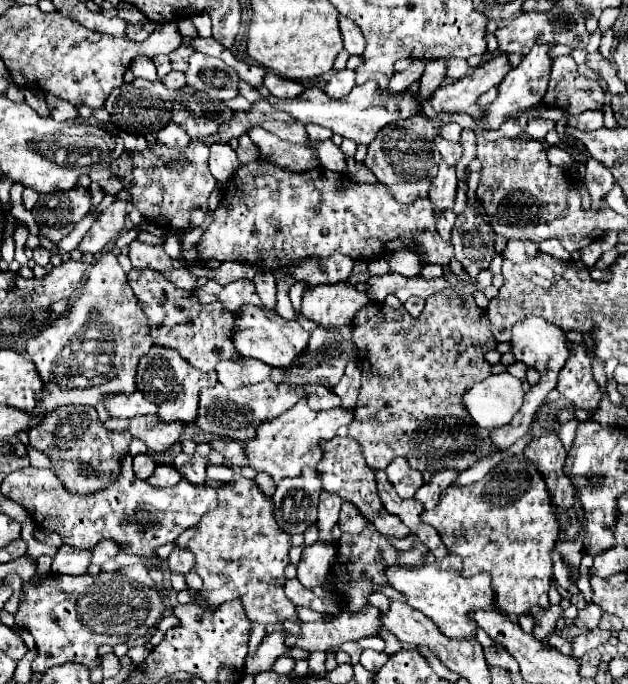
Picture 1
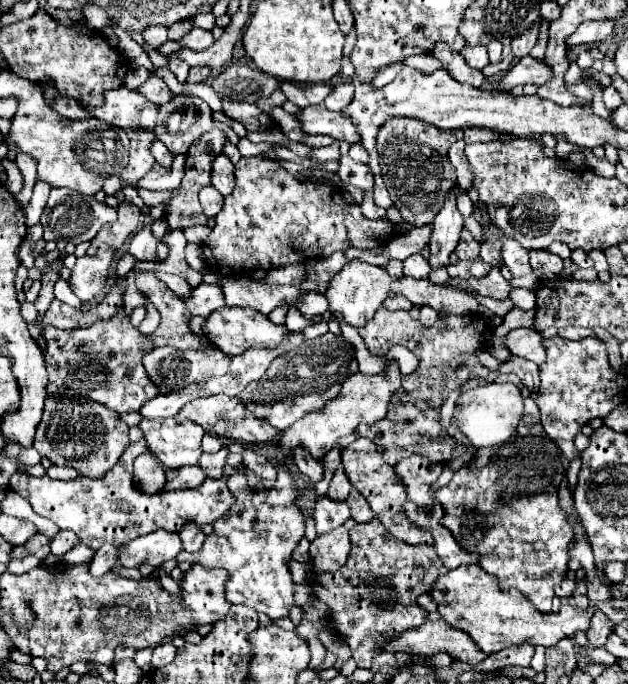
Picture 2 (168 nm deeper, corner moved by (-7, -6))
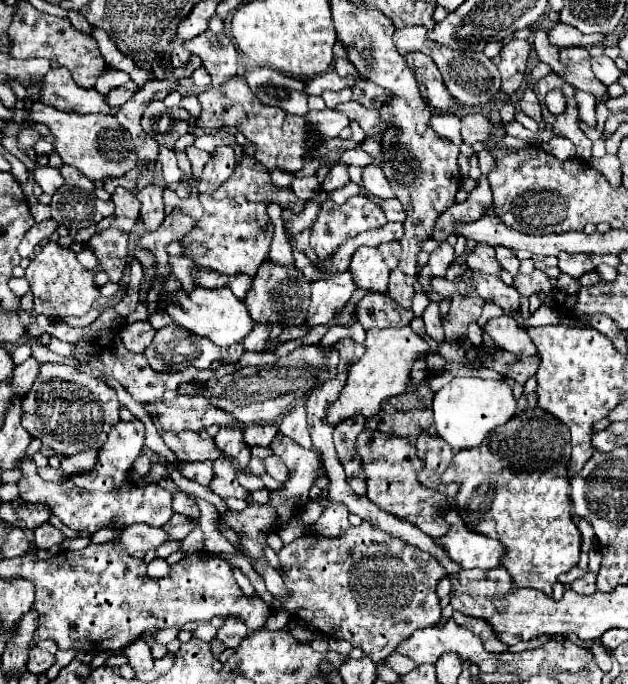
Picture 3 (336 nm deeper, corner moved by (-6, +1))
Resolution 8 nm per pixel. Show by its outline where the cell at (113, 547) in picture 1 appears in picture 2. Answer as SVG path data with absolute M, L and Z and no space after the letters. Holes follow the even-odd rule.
M158 530L124 544L122 556L118 556L118 566L140 568L142 564L150 564L158 568L162 562L176 558L180 550L182 550L182 544L178 534Z

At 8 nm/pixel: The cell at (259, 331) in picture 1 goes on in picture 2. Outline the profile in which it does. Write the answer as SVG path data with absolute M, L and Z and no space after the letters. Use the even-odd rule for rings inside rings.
M228 306L208 316L204 334L226 356L236 356L250 348L274 348L274 344L278 344L278 340L282 340L282 336L290 336L286 326L278 326L278 324L270 322L268 316L262 316L260 312L254 312L252 308L228 308Z

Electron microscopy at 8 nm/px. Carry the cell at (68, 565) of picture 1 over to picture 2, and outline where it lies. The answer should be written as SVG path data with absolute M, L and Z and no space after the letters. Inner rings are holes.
M104 544L102 548L96 550L96 554L92 556L92 560L88 562L88 572L90 576L102 576L106 574L112 566L116 566L116 558L118 558L118 546L112 544Z

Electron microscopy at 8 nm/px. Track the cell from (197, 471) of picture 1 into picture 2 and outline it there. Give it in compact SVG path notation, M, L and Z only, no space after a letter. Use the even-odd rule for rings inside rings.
M222 448L216 454L202 454L198 460L198 466L204 470L208 478L222 478L222 466L226 462L226 456L228 456L226 448Z

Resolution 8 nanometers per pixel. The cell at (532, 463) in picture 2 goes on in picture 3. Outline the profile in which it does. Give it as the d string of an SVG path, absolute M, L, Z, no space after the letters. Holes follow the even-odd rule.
M527 407L509 425L497 427L493 433L489 433L489 437L485 437L479 447L457 451L449 469L443 473L443 481L445 475L453 475L453 481L461 483L457 505L463 523L471 531L499 539L507 547L503 567L511 573L515 587L529 587L551 595L557 577L579 563L581 533L571 517L567 471L569 457L569 429L565 429L557 417L545 413L541 407Z

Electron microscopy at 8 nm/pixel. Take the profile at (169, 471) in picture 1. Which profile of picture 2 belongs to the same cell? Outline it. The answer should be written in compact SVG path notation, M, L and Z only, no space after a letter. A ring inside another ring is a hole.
M200 466L180 468L180 470L166 470L166 484L164 490L186 490L196 488L206 480L206 474Z

